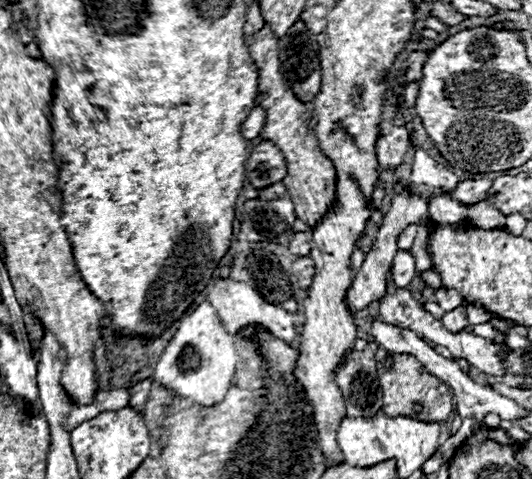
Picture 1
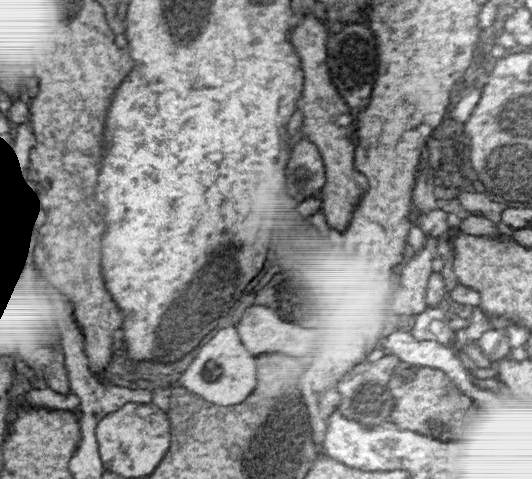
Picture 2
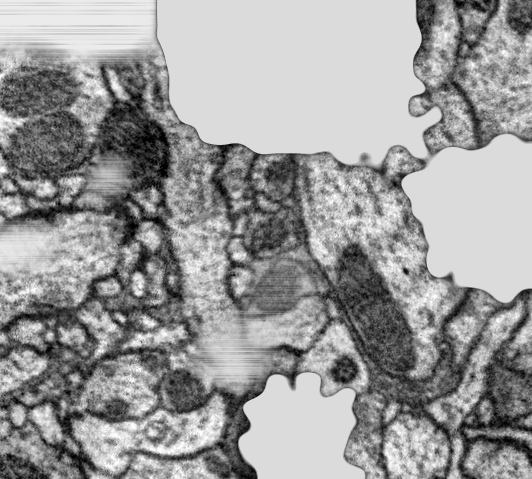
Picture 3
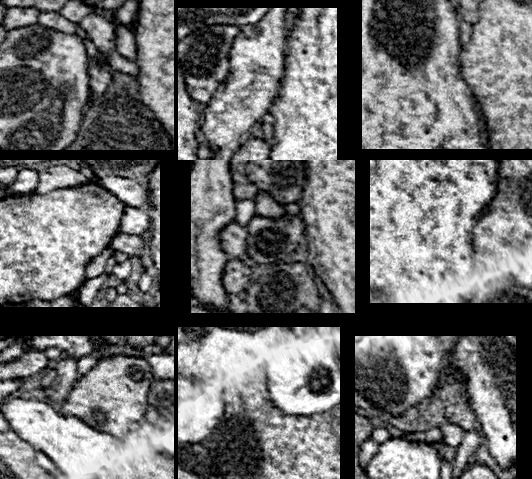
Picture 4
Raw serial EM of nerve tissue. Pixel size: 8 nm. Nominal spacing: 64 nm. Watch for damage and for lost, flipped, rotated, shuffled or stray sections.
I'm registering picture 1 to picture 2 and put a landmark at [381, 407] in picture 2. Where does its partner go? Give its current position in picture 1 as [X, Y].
[375, 394]

